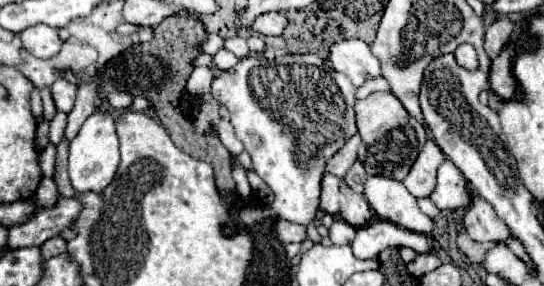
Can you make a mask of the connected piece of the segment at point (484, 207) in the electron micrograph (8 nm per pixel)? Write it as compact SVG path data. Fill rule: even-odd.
M475 197L471 207L467 207L467 213L463 217L465 229L473 241L509 241L513 239L511 229L503 225L503 219L497 217L497 213L491 209L491 203L487 203L481 197Z

